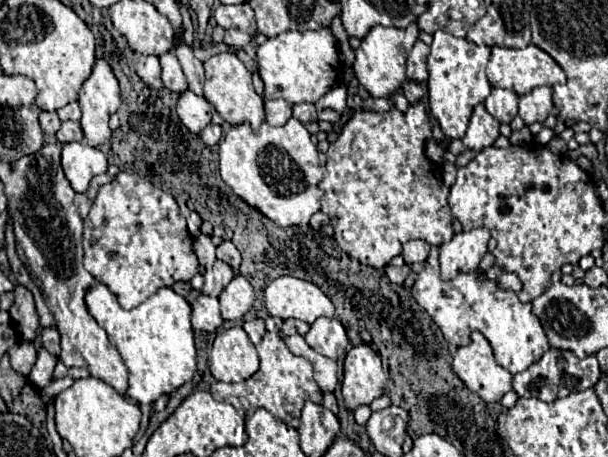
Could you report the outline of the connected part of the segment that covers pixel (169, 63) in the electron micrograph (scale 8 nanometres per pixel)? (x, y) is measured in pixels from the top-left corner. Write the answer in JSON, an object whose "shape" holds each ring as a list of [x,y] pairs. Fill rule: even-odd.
{"shape":[[[169,51],[169,53],[161,55],[159,59],[161,59],[161,69],[163,69],[163,85],[175,93],[187,91],[187,81],[185,81],[183,69],[181,69],[175,53]]]}

